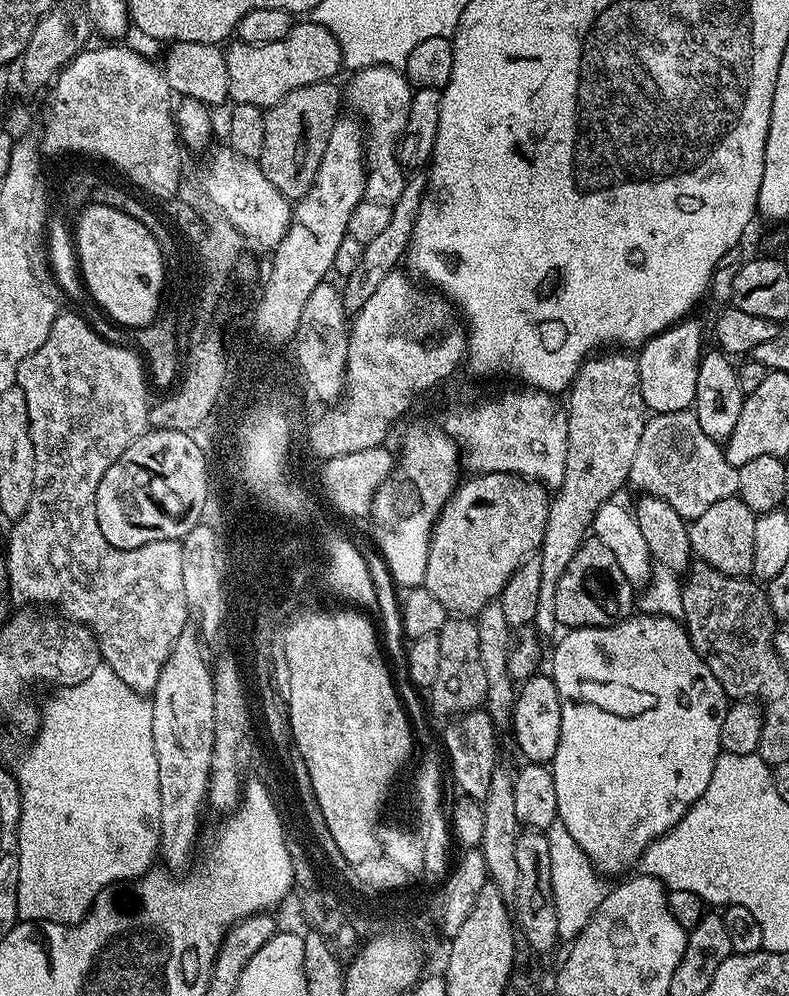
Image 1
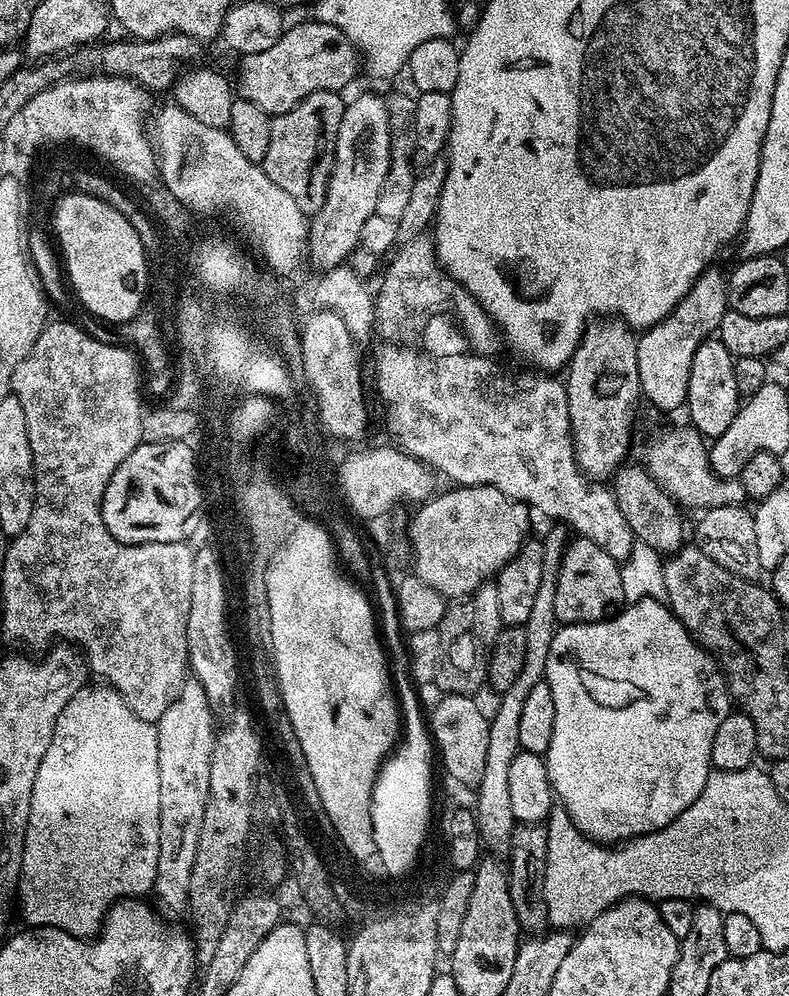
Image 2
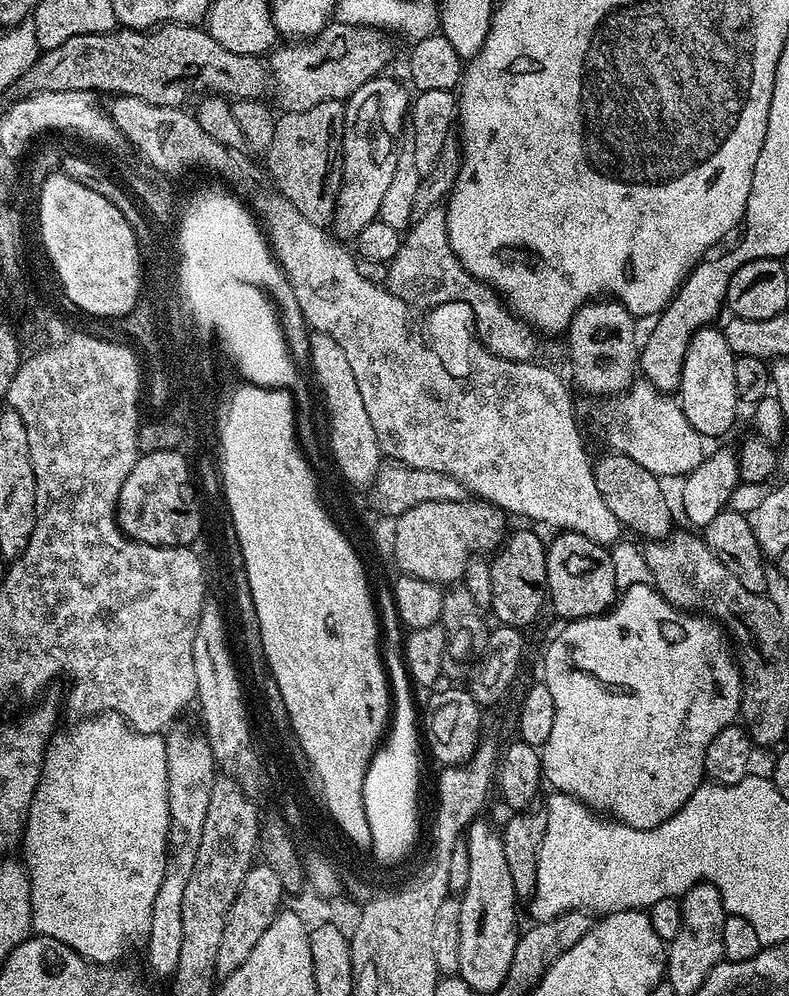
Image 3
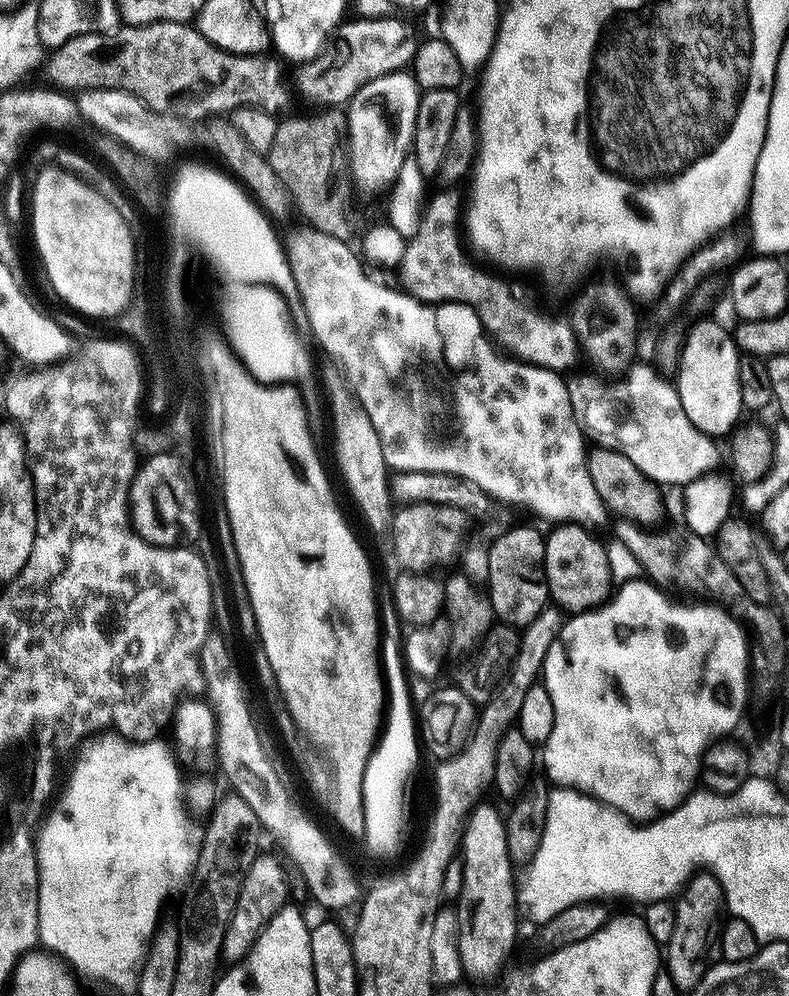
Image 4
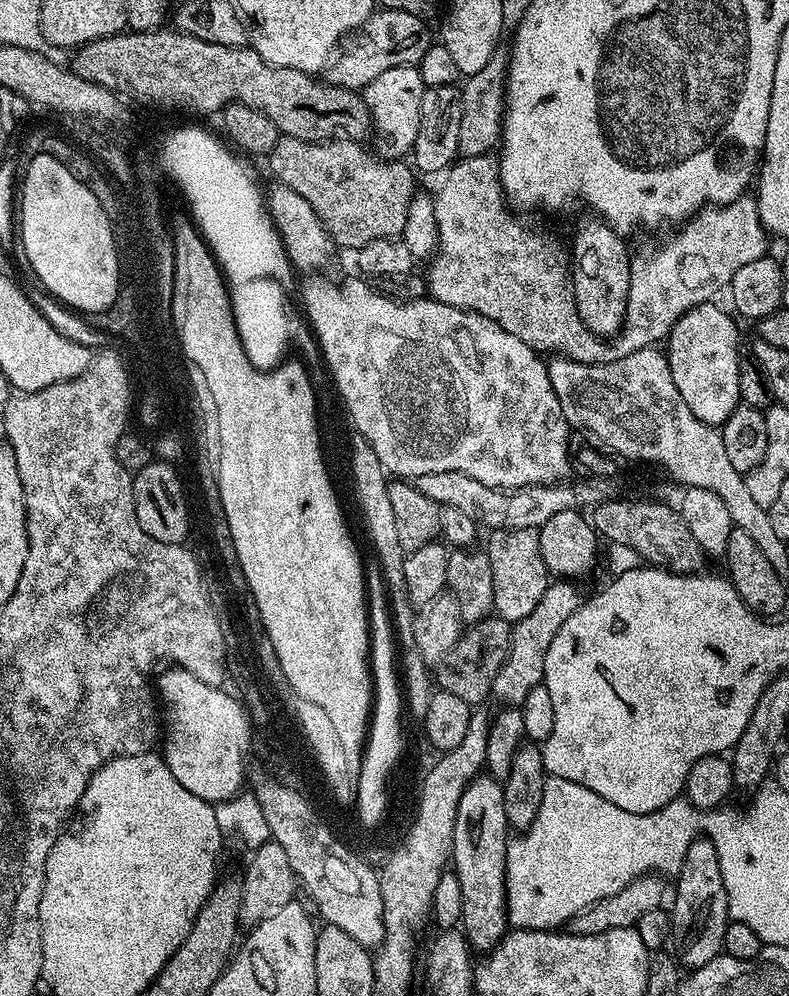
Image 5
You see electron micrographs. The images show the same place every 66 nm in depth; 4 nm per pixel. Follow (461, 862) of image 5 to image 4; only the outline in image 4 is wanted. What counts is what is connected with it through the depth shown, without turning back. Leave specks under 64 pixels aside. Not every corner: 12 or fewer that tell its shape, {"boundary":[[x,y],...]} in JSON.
{"boundary":[[480,802],[458,841],[465,977],[492,980],[516,944],[504,816]]}

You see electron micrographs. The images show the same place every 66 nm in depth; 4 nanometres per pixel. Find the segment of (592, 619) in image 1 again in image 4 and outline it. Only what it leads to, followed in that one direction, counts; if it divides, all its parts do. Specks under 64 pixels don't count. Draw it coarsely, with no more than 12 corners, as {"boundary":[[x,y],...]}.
{"boundary":[[583,524],[547,533],[548,594],[568,614],[611,597],[606,547]]}

